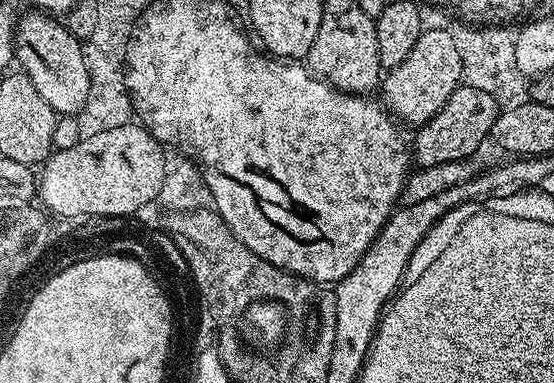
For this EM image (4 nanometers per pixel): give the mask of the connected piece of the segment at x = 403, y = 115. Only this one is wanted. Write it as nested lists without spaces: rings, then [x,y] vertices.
[[[445,27],[422,32],[420,39],[416,39],[416,47],[412,47],[412,55],[408,55],[408,59],[404,59],[404,63],[400,63],[400,67],[391,69],[385,74],[380,85],[380,93],[383,93],[381,96],[384,98],[386,108],[399,122],[405,123],[407,121],[408,124],[414,125],[413,127],[425,125],[442,110],[442,104],[458,88],[461,79],[461,67],[454,50],[455,38],[452,34],[450,35],[449,31],[450,29]]]

